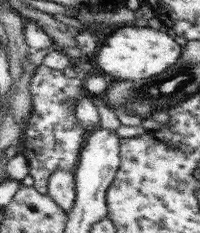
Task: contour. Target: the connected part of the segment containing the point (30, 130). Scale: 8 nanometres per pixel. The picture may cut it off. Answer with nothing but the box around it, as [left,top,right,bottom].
[22,63,90,194]

